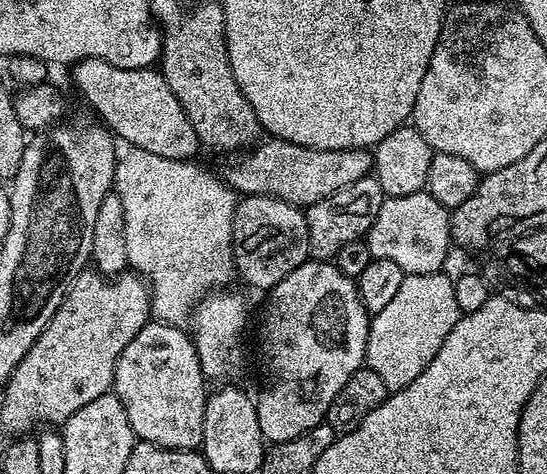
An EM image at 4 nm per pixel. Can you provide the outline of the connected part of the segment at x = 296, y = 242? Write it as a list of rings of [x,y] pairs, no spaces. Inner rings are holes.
[[[271,196],[242,197],[235,205],[231,247],[238,277],[240,275],[244,282],[253,288],[270,291],[275,288],[277,282],[287,277],[310,257],[306,213],[293,204]]]

